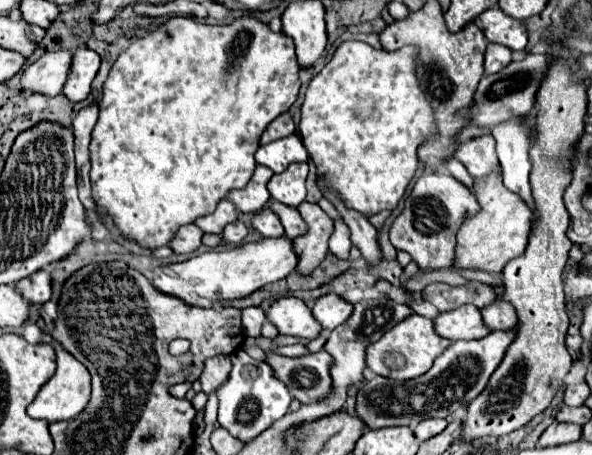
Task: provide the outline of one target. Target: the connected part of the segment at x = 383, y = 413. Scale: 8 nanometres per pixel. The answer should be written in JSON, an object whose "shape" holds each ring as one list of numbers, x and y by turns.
{"shape":[[514,330,492,332,482,340,452,342,448,350,436,358,434,366,426,374,410,382,394,382,390,378,374,376,358,388,356,414,370,430,386,426,416,428,418,422,428,418,450,418,460,406,470,404,486,388,490,374,500,364,512,340]]}

